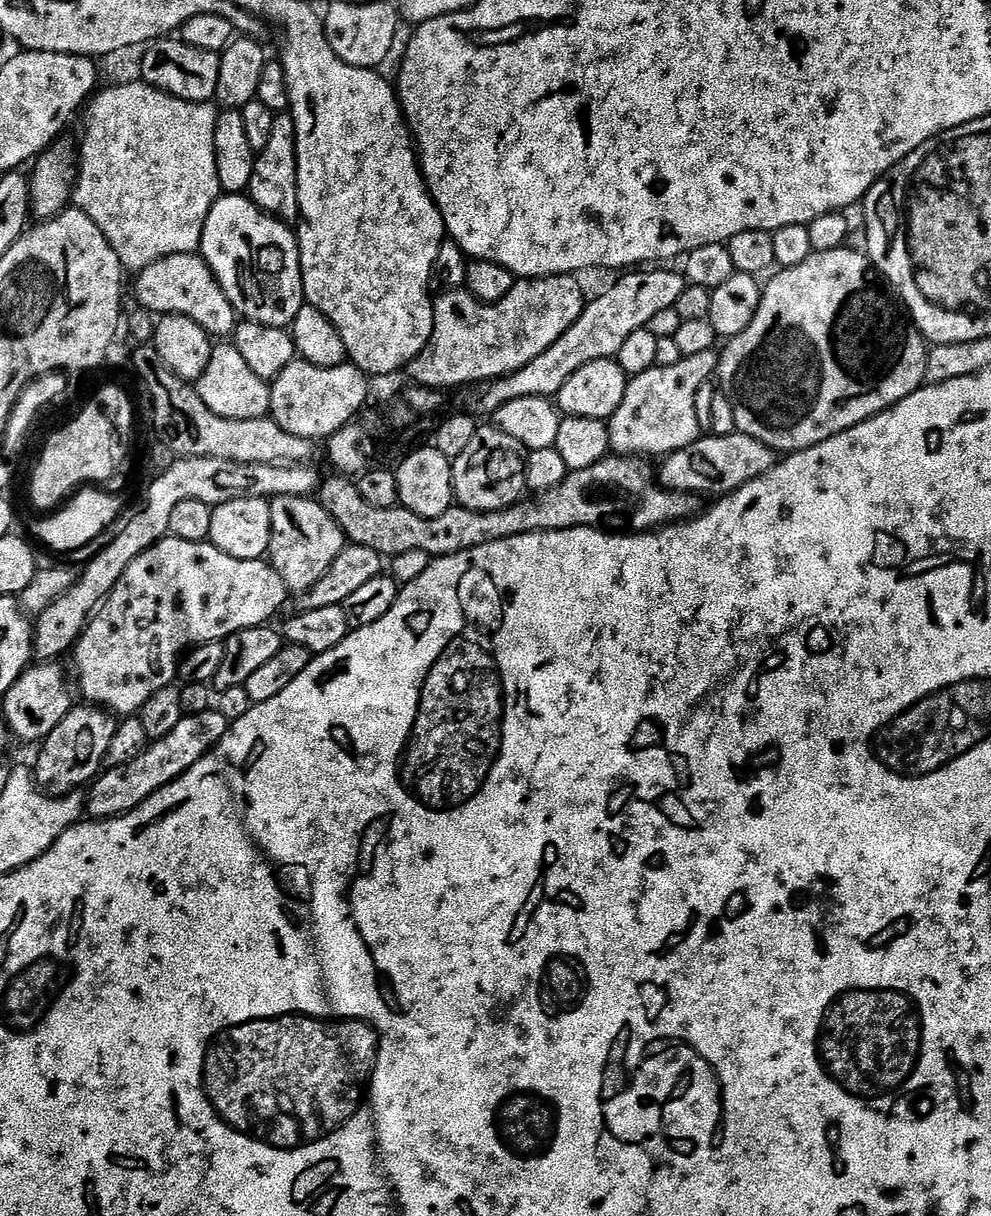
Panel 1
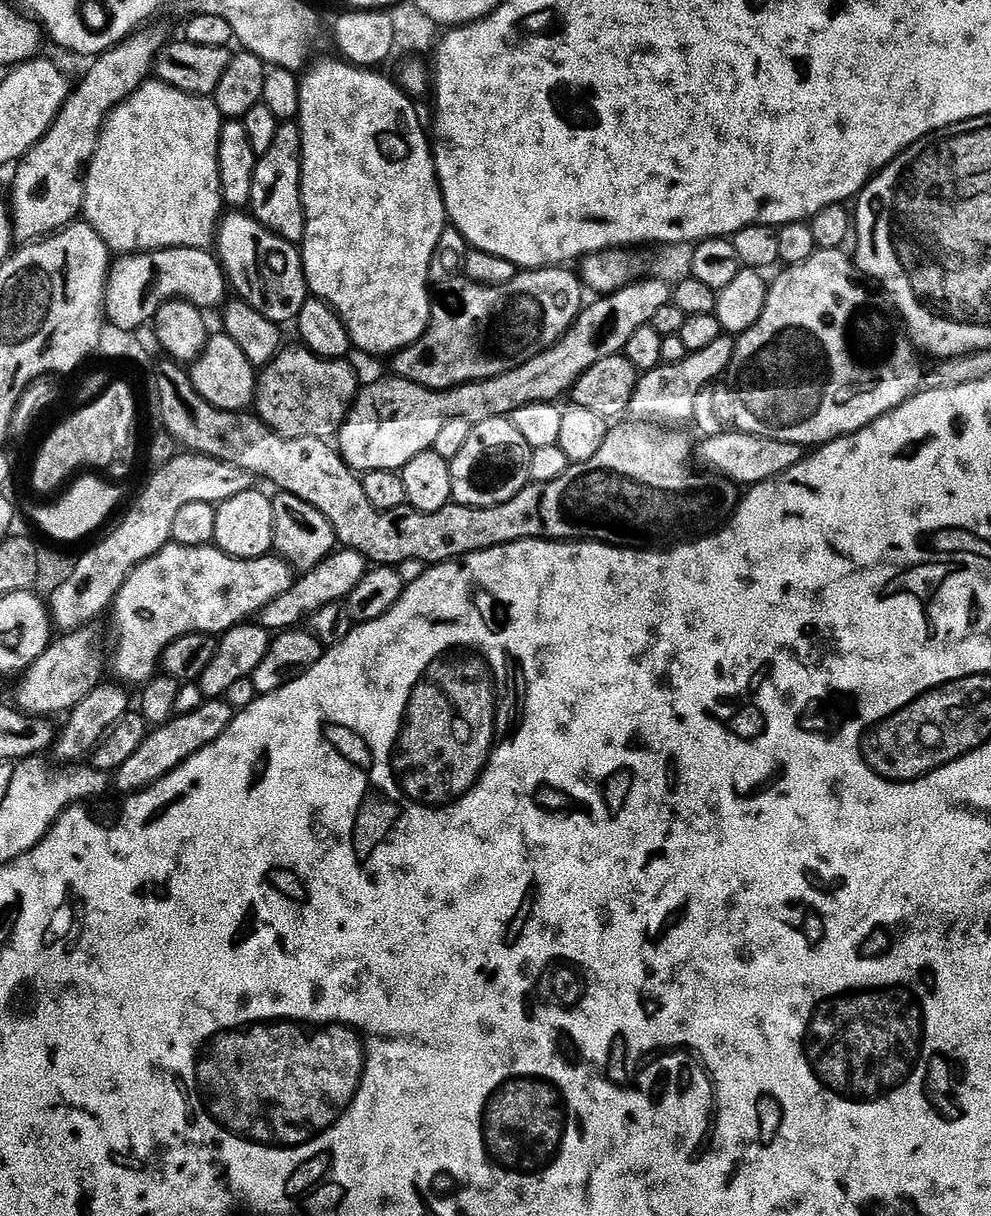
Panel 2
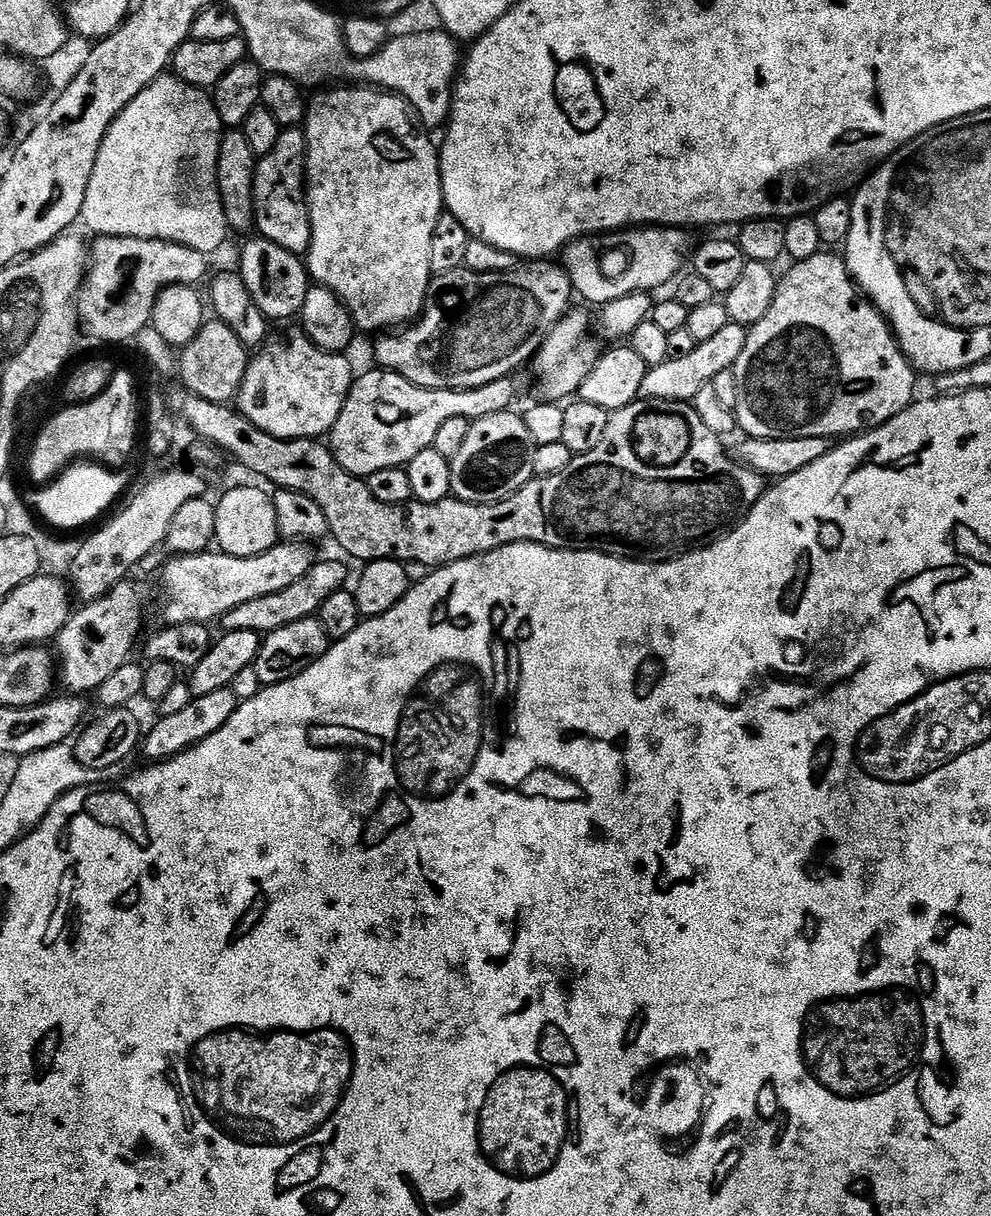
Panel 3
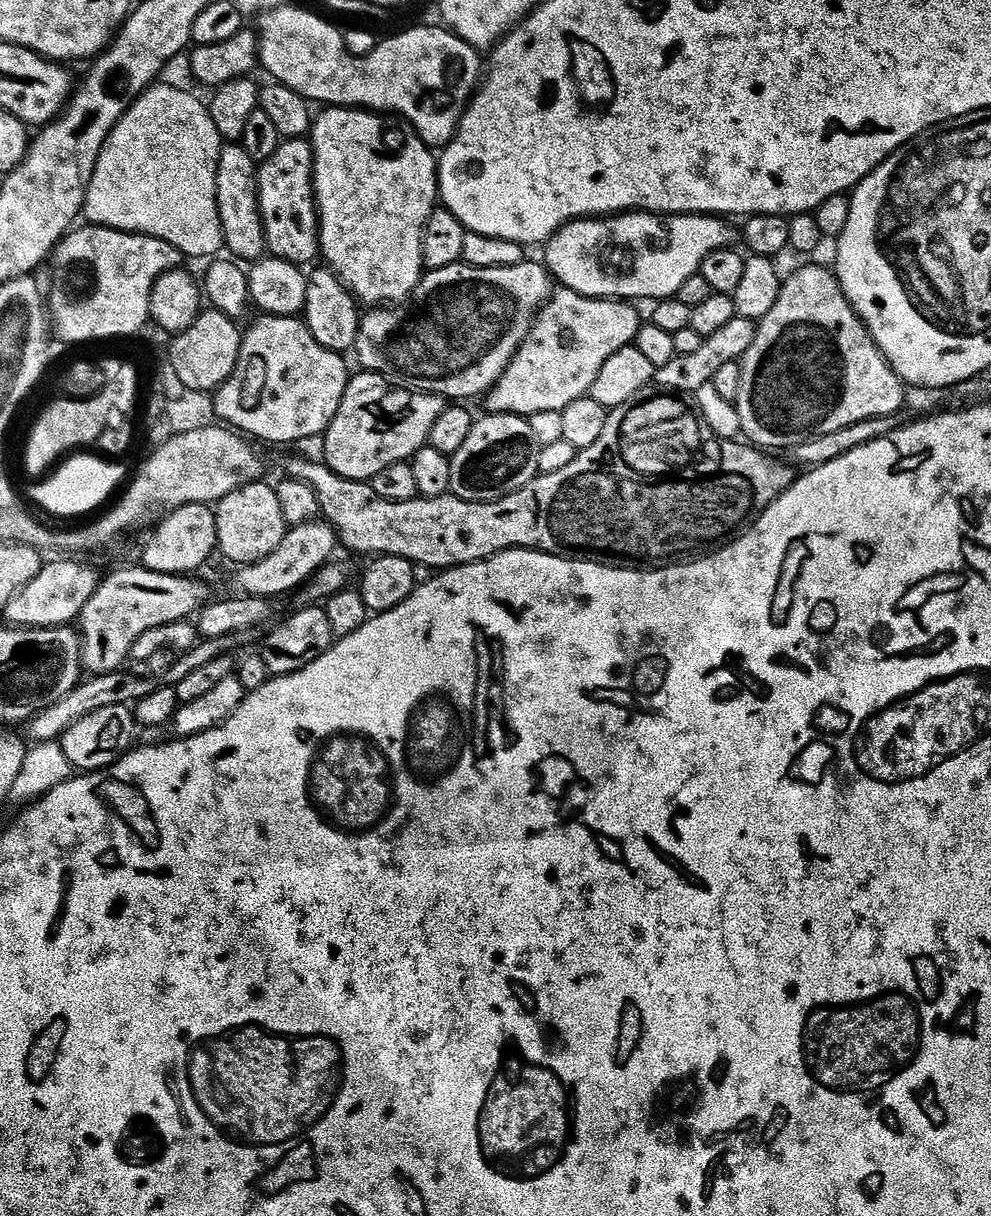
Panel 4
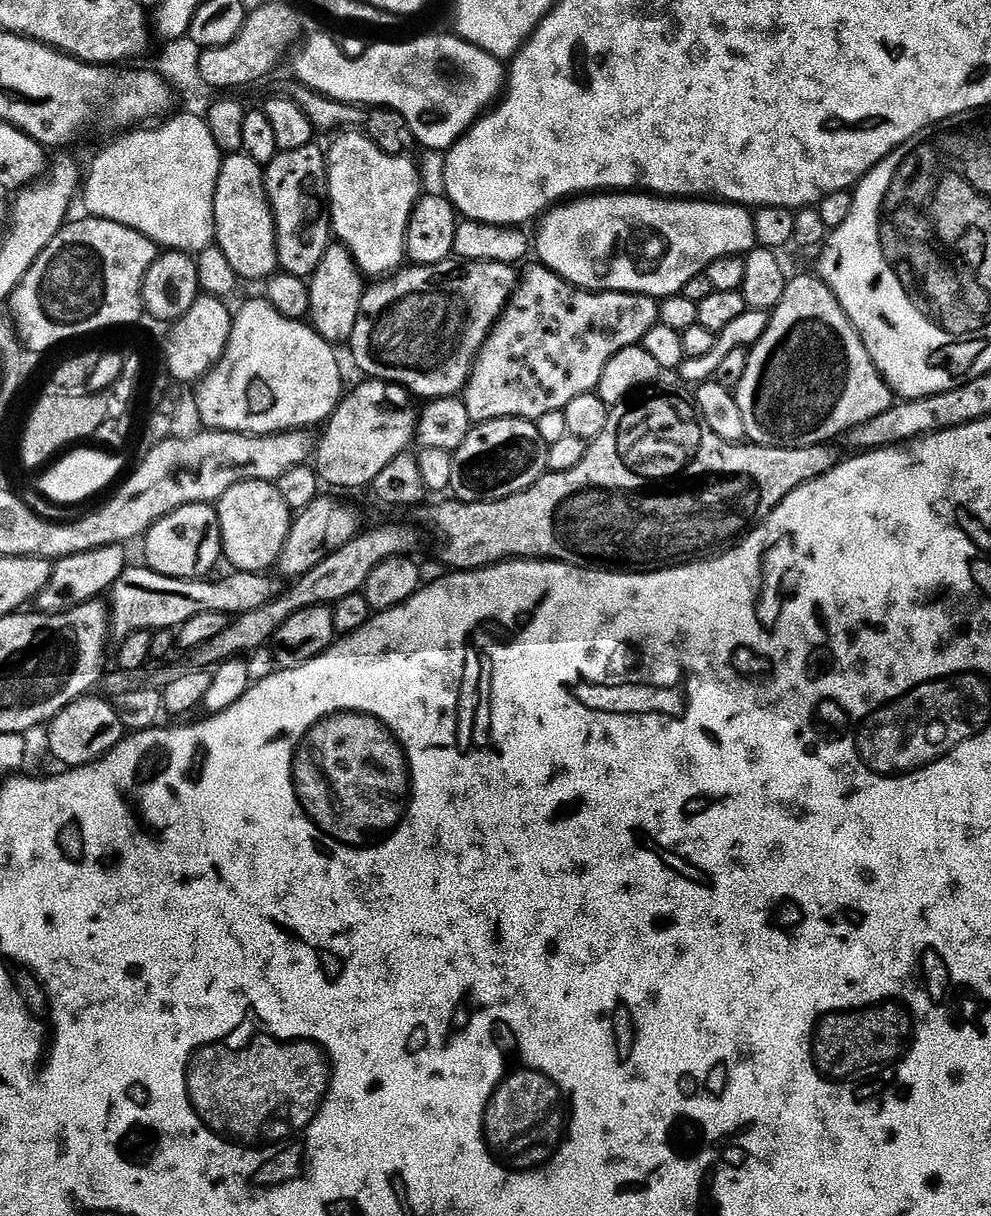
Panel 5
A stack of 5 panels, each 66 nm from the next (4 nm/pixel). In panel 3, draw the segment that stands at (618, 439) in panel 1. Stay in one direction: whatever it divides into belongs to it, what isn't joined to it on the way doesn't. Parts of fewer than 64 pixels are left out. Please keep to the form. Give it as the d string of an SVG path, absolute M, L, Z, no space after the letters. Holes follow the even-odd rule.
M729 322L720 333L708 341L696 345L696 349L689 356L683 358L668 359L662 362L662 366L654 366L648 369L646 378L642 382L640 396L653 400L678 400L681 402L695 401L698 390L702 386L716 381L718 374L729 371L738 362L742 349L746 346L748 328L743 324Z

